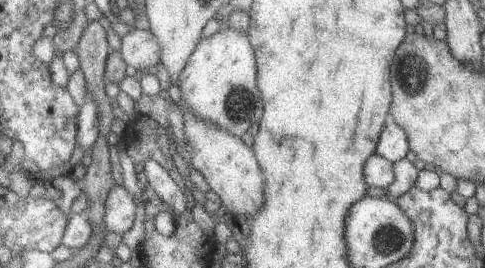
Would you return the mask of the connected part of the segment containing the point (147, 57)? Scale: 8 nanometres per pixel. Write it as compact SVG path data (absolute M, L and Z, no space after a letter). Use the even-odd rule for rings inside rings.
M134 29L121 40L123 59L133 68L147 69L162 63L161 45L150 29L147 31Z

